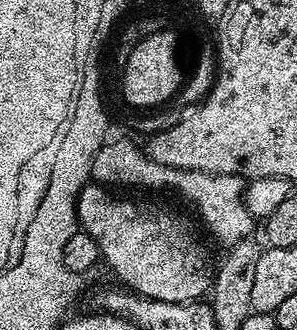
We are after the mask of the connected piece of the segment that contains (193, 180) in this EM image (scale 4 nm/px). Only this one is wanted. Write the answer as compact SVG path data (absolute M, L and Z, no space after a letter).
M120 138L117 142L112 142L112 140L105 141L104 145L101 146L92 161L90 178L93 183L109 188L120 188L116 186L137 186L140 190L173 190L178 197L185 198L200 213L200 218L204 221L205 228L218 241L224 242L223 245L225 247L233 246L236 242L242 242L253 237L252 225L254 225L254 219L252 213L244 207L243 197L246 182L239 174L207 174L206 172L198 172L197 170L170 168L166 164L158 164L154 159L149 158L141 147L139 150L134 143Z

